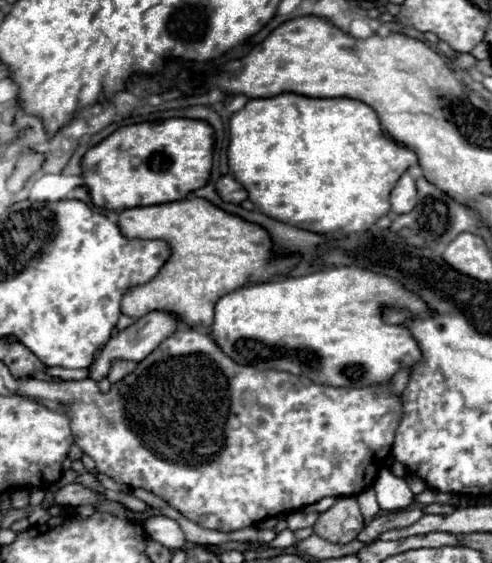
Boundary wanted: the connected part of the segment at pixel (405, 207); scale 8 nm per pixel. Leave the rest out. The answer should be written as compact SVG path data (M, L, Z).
M405 172L391 192L391 212L405 214L405 212L411 212L415 204L417 204L415 180Z

